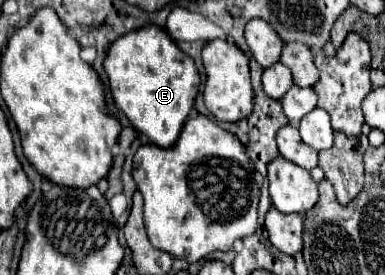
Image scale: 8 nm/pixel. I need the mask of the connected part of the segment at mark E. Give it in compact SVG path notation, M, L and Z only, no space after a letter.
M145 25L111 43L103 69L109 77L113 101L127 115L131 125L151 143L171 147L179 137L201 83L193 59L185 55L161 27Z

